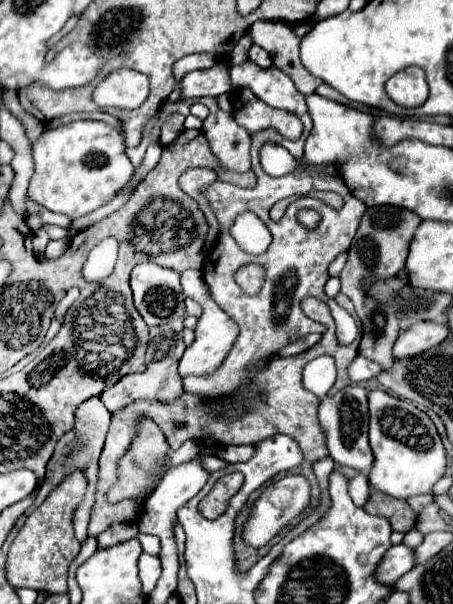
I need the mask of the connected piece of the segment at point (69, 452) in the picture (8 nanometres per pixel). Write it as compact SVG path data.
M93 396L89 400L85 400L83 404L77 406L75 410L75 424L73 424L73 430L67 434L67 436L73 436L73 440L65 442L67 446L65 448L59 448L59 442L55 446L55 452L47 464L47 474L45 474L45 480L37 492L37 500L33 502L33 506L25 512L25 516L29 512L33 512L35 508L39 508L45 498L51 494L51 490L55 490L67 476L71 476L73 472L81 472L87 480L87 492L81 500L81 504L77 506L75 514L73 514L73 530L75 530L75 538L77 540L85 540L87 538L87 522L89 522L89 512L91 512L91 506L95 502L95 482L97 482L97 460L99 460L99 454L103 450L103 442L105 442L105 436L107 436L107 428L109 428L109 410L105 410L103 402L99 396Z

